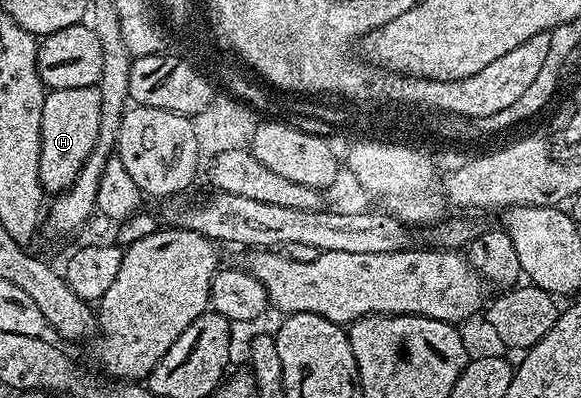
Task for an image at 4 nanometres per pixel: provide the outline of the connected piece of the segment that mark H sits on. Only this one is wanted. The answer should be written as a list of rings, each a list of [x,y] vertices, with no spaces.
[[[97,87],[92,88],[59,88],[47,91],[44,102],[44,114],[40,122],[40,182],[47,193],[67,192],[76,182],[76,176],[84,166],[88,154],[96,146],[96,138],[100,130],[100,94]]]

